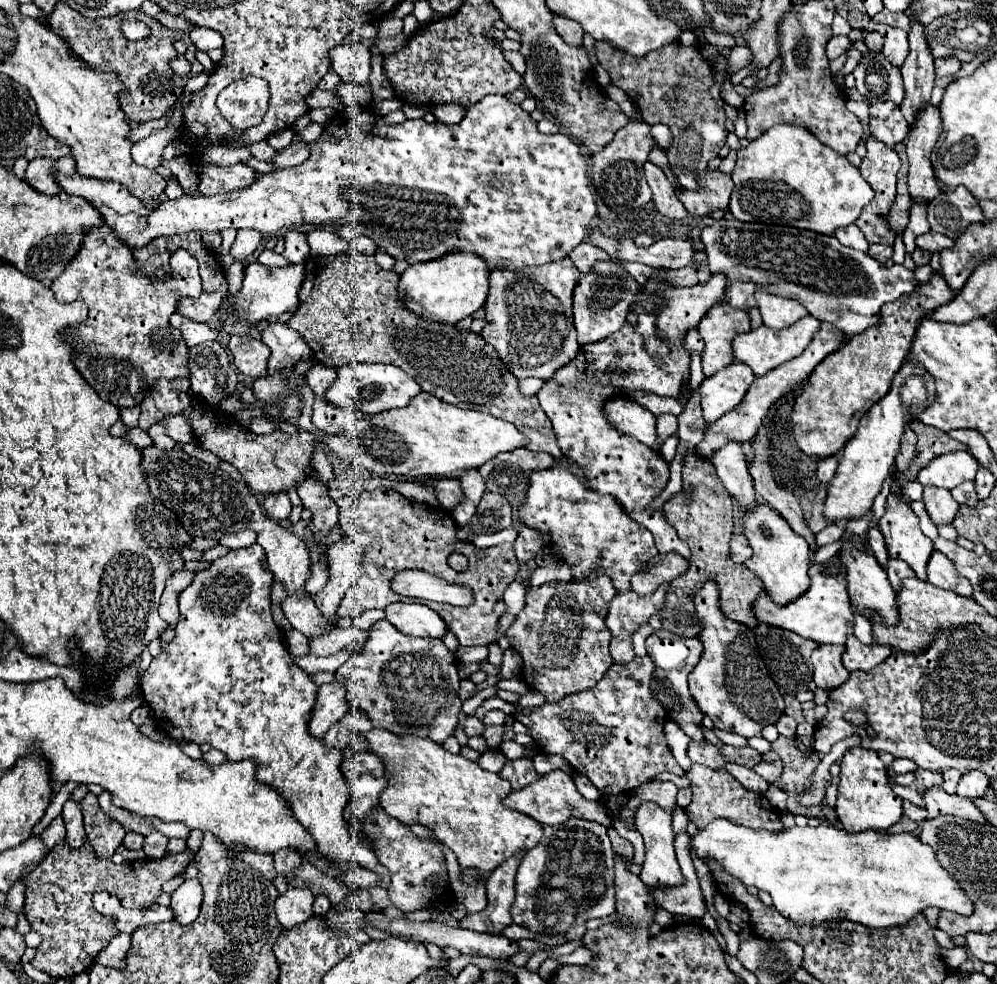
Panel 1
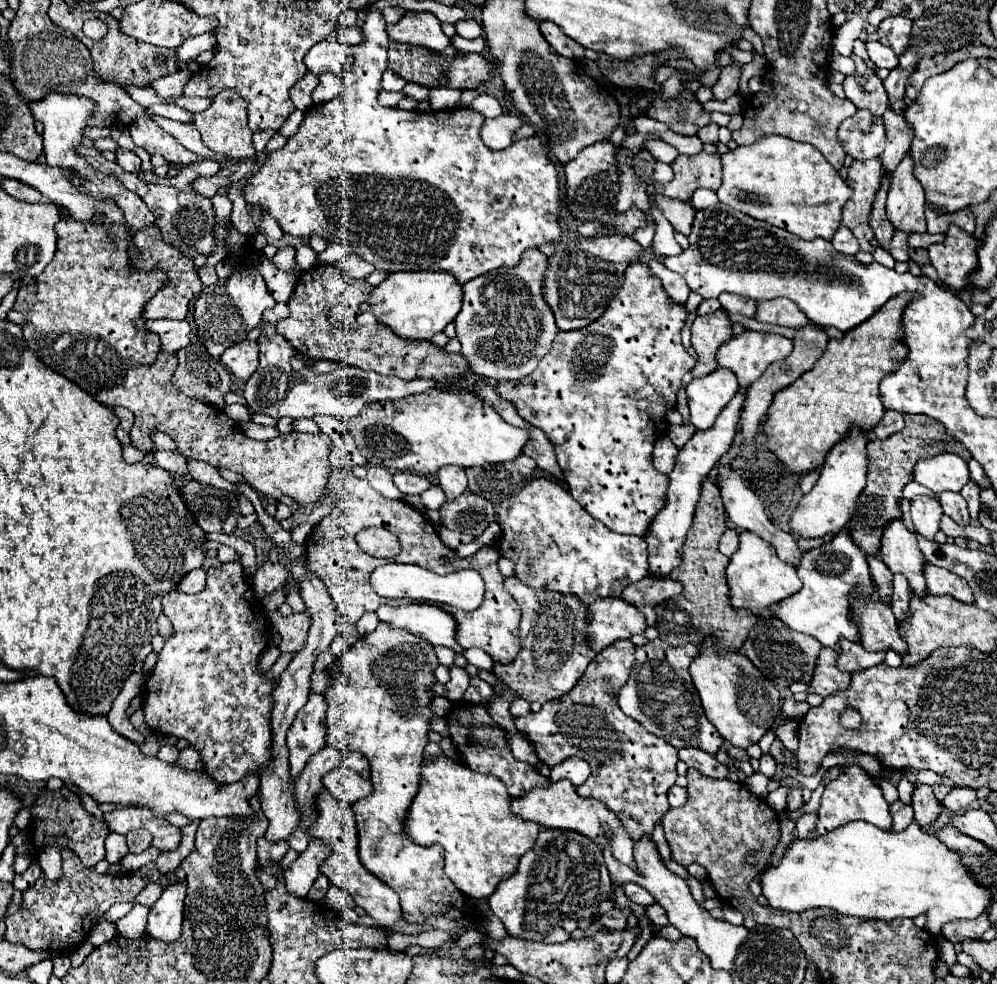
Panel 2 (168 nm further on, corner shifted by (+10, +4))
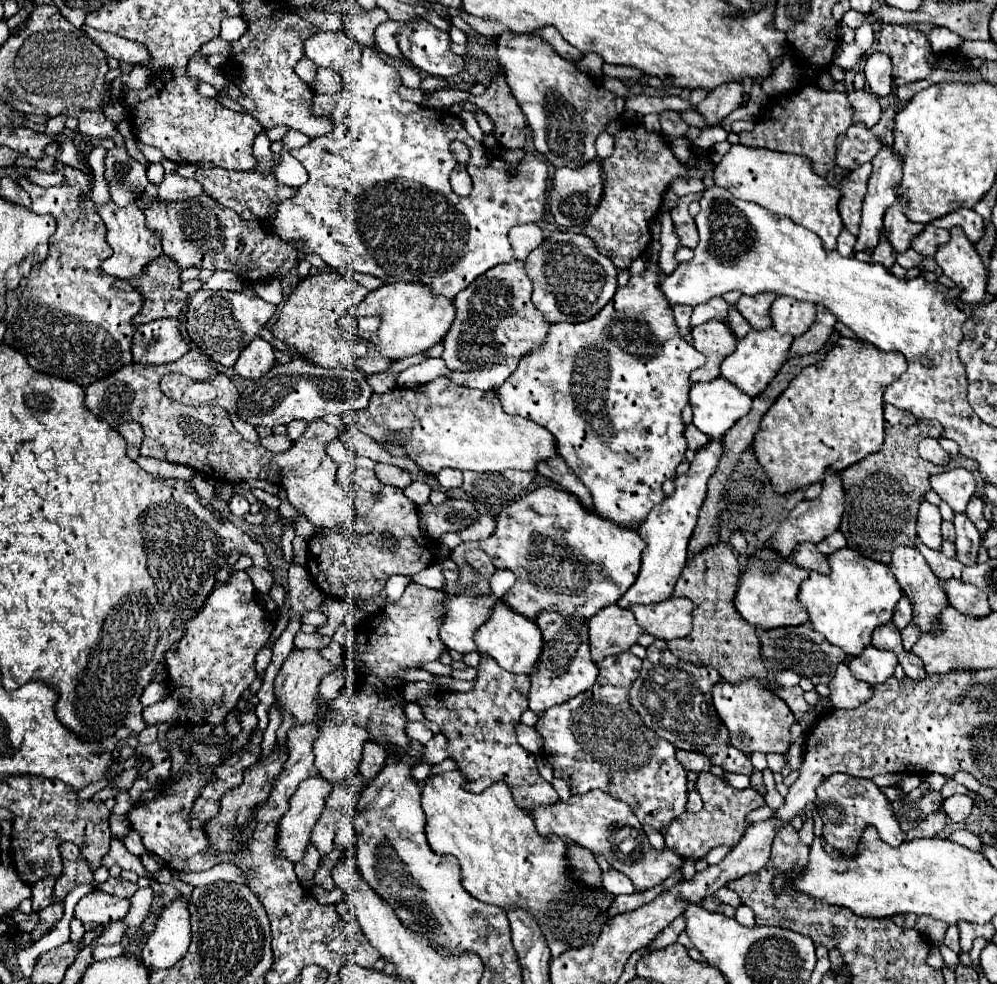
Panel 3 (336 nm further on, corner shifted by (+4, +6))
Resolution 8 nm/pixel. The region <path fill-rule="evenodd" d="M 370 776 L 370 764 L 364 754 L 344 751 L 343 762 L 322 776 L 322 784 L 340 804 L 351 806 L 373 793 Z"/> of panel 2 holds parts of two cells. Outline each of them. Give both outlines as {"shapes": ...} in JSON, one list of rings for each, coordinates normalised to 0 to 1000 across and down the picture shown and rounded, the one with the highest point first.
{"shapes":[[[[345,763],[343,776],[350,782],[354,782],[354,785],[366,790],[367,793],[370,793],[372,789],[372,780],[370,773],[367,772],[367,768],[365,766],[358,763]]],[[[343,775],[323,789],[323,797],[341,817],[349,819],[373,807],[375,802],[371,793],[357,787]]]]}

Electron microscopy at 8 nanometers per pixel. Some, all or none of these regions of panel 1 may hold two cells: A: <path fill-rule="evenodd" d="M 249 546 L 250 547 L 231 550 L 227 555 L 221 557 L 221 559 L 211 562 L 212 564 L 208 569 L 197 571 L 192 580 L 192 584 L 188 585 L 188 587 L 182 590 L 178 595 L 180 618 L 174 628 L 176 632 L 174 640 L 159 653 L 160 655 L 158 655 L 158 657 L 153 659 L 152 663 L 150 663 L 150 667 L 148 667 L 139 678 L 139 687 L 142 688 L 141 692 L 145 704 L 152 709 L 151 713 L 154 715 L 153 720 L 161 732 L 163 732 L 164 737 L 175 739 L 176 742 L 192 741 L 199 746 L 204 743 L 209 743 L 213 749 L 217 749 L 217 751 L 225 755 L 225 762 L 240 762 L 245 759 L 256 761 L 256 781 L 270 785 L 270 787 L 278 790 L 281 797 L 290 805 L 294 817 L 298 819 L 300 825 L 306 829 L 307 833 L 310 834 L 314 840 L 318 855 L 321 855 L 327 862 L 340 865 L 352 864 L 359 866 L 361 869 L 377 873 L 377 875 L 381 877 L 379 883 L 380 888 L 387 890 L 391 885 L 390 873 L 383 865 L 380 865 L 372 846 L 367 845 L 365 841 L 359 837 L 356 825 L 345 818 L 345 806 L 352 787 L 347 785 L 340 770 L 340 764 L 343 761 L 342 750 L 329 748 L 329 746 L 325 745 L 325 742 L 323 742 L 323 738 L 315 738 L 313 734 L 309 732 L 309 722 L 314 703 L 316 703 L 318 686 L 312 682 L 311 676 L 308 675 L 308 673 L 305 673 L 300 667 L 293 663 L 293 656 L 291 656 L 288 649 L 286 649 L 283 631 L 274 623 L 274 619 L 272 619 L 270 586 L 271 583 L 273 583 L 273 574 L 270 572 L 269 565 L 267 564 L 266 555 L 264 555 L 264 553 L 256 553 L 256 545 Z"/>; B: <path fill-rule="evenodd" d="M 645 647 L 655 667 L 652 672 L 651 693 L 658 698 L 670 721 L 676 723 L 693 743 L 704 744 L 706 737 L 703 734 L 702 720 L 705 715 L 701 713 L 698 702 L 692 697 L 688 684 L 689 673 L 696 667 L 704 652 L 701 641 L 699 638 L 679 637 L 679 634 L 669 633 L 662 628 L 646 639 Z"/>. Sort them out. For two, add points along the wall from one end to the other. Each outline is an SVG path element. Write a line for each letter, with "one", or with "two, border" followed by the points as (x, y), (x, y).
A: one
B: one

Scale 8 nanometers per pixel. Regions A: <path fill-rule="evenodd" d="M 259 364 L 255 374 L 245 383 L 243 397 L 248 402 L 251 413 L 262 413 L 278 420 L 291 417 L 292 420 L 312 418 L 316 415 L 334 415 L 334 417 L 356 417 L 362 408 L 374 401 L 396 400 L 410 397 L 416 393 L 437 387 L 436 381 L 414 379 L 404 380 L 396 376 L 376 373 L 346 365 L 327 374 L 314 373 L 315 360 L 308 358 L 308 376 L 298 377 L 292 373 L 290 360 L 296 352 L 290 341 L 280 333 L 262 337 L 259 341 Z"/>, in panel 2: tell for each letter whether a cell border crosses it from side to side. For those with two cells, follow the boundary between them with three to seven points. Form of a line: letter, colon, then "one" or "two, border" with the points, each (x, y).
A: one

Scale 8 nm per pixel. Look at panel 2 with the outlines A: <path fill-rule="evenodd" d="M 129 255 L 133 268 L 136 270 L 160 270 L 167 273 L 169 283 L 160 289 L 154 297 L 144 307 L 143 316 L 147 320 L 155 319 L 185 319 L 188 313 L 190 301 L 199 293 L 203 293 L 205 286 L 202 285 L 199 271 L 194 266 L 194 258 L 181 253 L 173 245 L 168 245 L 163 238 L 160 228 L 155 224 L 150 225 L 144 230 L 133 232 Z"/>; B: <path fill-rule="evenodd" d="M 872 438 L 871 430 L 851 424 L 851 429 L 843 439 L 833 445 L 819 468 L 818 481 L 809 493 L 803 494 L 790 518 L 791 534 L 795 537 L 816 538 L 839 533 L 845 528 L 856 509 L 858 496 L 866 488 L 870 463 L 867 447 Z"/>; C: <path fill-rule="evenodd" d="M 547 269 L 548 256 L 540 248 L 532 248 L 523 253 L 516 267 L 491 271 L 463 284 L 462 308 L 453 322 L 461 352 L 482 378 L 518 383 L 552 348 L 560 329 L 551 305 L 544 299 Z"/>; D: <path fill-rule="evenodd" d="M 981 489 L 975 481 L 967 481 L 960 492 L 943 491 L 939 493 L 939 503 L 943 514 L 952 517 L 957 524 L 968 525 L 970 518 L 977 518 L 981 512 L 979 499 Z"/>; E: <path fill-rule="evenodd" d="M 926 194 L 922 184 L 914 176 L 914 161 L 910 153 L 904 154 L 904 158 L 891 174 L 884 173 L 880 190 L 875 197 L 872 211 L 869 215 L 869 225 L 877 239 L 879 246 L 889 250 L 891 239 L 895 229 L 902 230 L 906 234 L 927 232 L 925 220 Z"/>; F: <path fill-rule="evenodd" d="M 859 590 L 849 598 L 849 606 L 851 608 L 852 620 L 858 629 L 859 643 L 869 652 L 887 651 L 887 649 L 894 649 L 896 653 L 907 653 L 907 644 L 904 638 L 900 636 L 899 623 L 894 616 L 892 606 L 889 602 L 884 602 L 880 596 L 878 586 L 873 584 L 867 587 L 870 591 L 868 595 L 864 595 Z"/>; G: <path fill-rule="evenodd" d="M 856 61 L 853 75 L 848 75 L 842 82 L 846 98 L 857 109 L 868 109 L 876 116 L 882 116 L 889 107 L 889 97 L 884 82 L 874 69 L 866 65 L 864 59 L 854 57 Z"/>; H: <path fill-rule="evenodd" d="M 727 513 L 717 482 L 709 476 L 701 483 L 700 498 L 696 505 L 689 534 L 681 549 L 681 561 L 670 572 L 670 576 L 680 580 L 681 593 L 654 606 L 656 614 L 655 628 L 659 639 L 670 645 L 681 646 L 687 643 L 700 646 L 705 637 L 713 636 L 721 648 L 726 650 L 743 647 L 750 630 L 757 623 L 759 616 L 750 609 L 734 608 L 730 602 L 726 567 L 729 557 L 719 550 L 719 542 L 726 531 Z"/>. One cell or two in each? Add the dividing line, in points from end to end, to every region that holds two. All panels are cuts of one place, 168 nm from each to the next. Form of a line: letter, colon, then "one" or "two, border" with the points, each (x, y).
A: one
B: one
C: one
D: two, border (959, 492), (966, 501), (968, 513), (971, 517)
E: two, border (891, 174), (885, 200), (885, 213), (895, 228)
F: one
G: one
H: one

